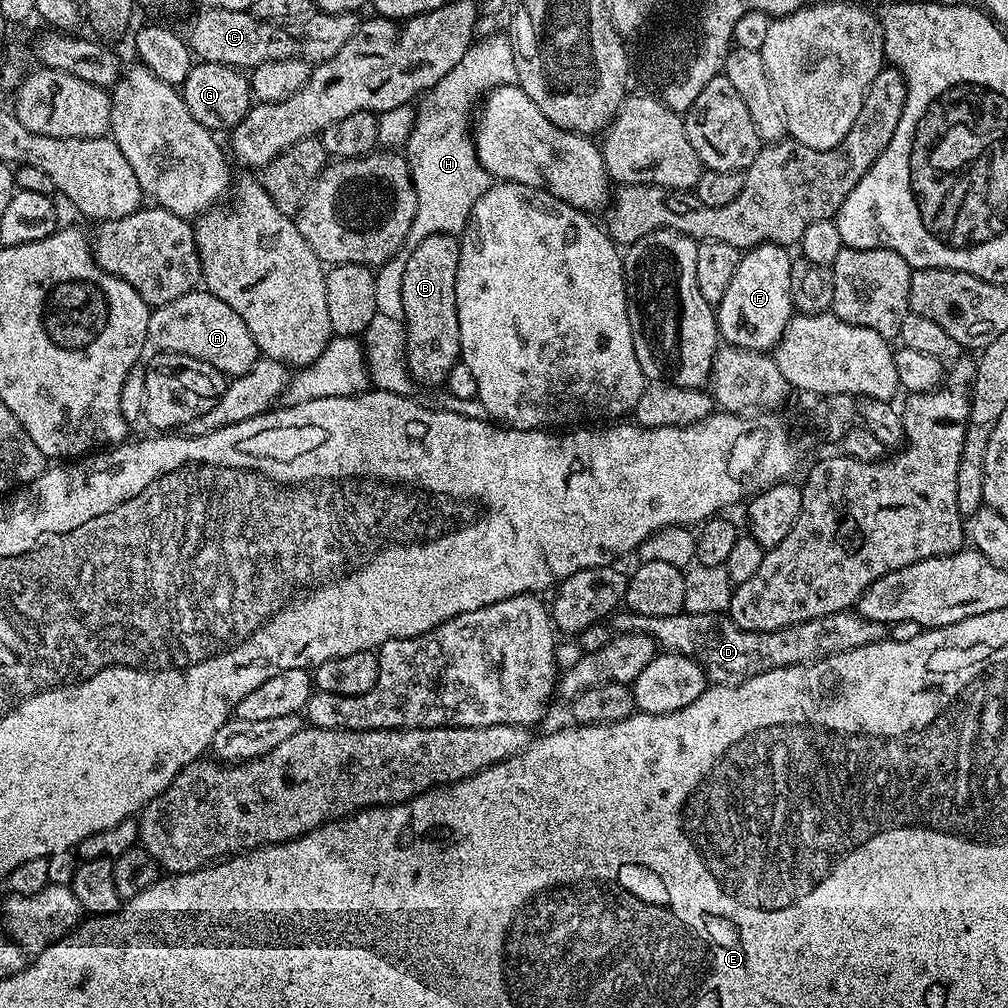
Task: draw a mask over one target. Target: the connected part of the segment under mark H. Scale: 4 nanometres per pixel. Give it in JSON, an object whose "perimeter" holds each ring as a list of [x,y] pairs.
{"perimeter":[[[507,35],[504,36],[488,36],[485,40],[477,39],[466,50],[466,54],[462,54],[462,62],[458,62],[458,66],[454,66],[454,70],[450,70],[450,74],[446,74],[446,78],[442,78],[433,86],[433,88],[426,93],[426,95],[419,101],[418,107],[415,109],[415,120],[413,122],[413,130],[409,134],[406,141],[406,159],[408,162],[408,169],[412,175],[414,182],[414,190],[416,191],[416,203],[421,209],[428,211],[428,228],[434,232],[446,232],[449,234],[460,234],[466,225],[472,213],[474,202],[478,202],[478,198],[482,198],[482,194],[490,186],[490,177],[488,171],[480,164],[480,160],[476,157],[476,141],[474,139],[473,129],[470,127],[470,120],[468,124],[468,111],[472,107],[475,109],[481,103],[482,97],[491,92],[494,88],[501,88],[504,84],[516,84],[516,67],[514,66],[514,54],[512,53],[512,41]]]}

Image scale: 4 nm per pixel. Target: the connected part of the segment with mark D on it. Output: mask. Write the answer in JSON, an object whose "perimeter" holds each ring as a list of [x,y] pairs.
{"perimeter":[[[620,610],[611,617],[610,624],[616,627],[617,633],[641,632],[651,636],[663,651],[677,652],[697,660],[712,684],[740,684],[751,676],[775,668],[813,664],[827,656],[858,650],[858,646],[876,644],[886,636],[885,625],[868,620],[855,610],[835,612],[773,632],[742,630],[727,615],[718,612],[694,614],[682,611],[666,618],[650,618]]]}

